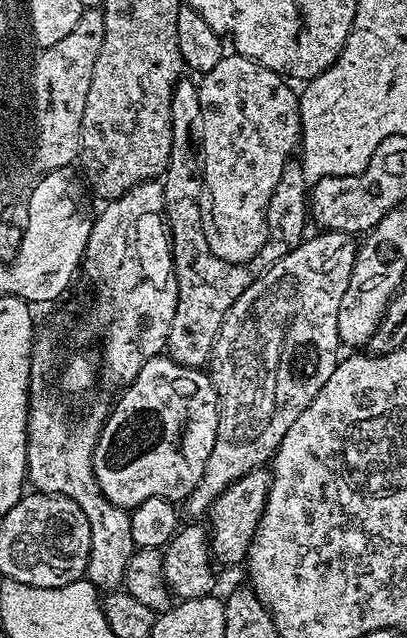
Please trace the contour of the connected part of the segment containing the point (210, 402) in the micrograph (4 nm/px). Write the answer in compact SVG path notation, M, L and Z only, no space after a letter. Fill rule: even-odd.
M160 354L145 362L135 381L122 392L123 397L103 421L93 454L93 470L105 498L124 510L136 508L145 498L158 496L183 502L205 474L205 462L213 450L219 425L219 395L215 393L210 375L198 368L181 366L170 356ZM135 418L151 422L153 426L139 426ZM163 422L163 434L169 430L171 440L151 438L159 434L155 428ZM139 428L145 428L145 434ZM121 438L129 440L123 442L123 450L131 452L129 456L121 452Z

